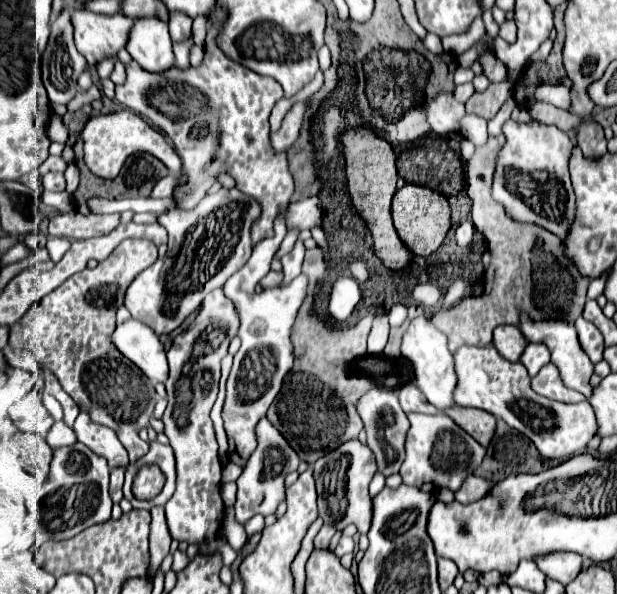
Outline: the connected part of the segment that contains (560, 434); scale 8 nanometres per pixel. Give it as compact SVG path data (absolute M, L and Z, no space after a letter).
M462 346L454 354L458 388L456 388L456 404L472 406L502 418L508 426L524 432L544 458L570 458L586 452L588 442L596 436L598 422L588 400L580 404L562 404L556 400L548 400L536 394L530 388L530 376L522 362L510 362L498 354L494 346L476 348Z

